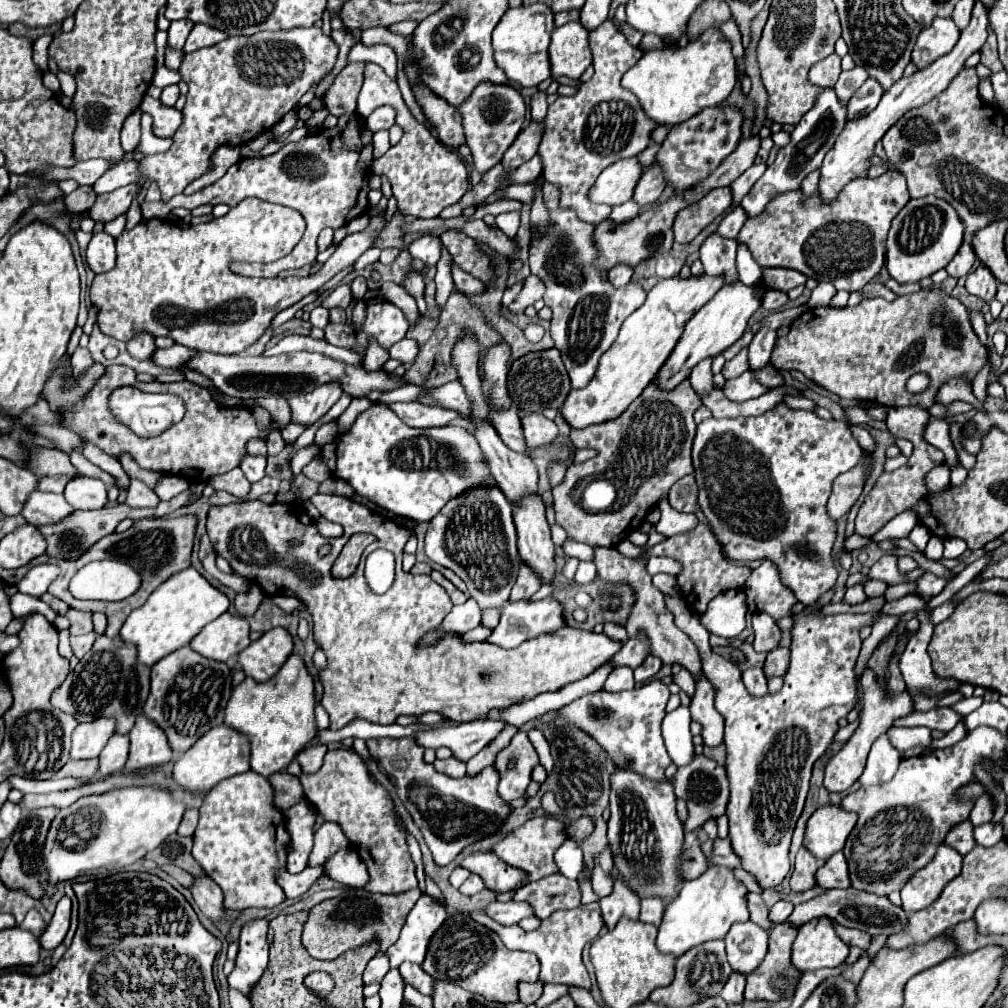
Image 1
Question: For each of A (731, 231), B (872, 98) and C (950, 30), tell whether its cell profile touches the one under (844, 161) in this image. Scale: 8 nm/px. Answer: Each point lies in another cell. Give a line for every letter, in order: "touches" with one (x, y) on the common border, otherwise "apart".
A: apart
B: touches (868, 112)
C: touches (944, 54)

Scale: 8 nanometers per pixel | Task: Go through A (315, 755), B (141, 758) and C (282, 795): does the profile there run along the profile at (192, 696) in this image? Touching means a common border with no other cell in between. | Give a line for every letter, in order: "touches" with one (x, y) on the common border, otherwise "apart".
A: apart
B: touches (161, 730)
C: apart

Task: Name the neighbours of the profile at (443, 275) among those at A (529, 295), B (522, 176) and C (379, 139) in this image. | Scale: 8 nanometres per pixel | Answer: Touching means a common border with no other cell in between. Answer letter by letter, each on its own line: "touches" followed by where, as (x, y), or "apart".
A: apart
B: apart
C: apart

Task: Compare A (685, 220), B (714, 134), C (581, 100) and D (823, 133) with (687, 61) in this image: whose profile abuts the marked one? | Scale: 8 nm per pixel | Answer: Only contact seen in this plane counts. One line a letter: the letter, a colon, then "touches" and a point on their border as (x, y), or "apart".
A: apart
B: touches (695, 114)
C: touches (633, 93)
D: apart

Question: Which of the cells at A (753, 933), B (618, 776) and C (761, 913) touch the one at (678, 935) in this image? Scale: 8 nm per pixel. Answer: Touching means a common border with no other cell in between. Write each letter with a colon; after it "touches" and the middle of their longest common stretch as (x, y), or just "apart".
A: touches (732, 924)
B: touches (676, 894)
C: touches (747, 906)

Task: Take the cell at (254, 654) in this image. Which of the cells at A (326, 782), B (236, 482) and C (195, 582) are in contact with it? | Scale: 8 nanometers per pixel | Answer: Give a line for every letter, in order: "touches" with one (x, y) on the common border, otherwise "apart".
A: apart
B: apart
C: apart

